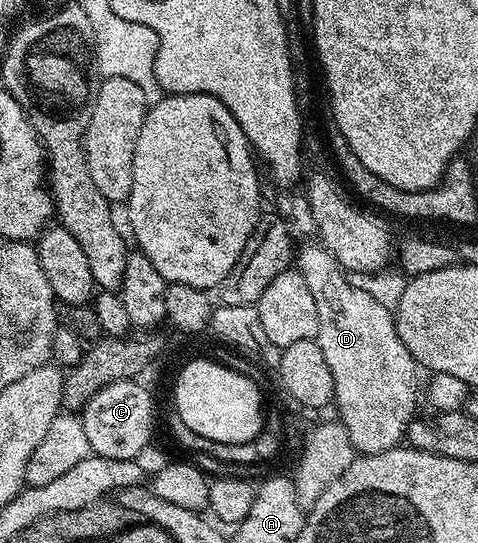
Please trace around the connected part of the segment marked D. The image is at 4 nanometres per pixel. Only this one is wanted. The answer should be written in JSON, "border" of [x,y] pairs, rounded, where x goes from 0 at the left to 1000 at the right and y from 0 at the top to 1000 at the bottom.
{"border":[[[676,449],[626,453],[615,473],[617,494],[640,514],[649,543],[665,565],[665,617],[657,626],[674,639],[674,654],[699,691],[699,753],[705,753],[711,781],[724,786],[732,816],[747,836],[797,834],[831,825],[847,810],[854,781],[870,761],[870,665],[849,646],[849,632],[828,608],[828,587],[818,567],[812,569],[787,547],[776,547],[762,532],[743,525],[738,512],[707,484],[707,477]]]}

